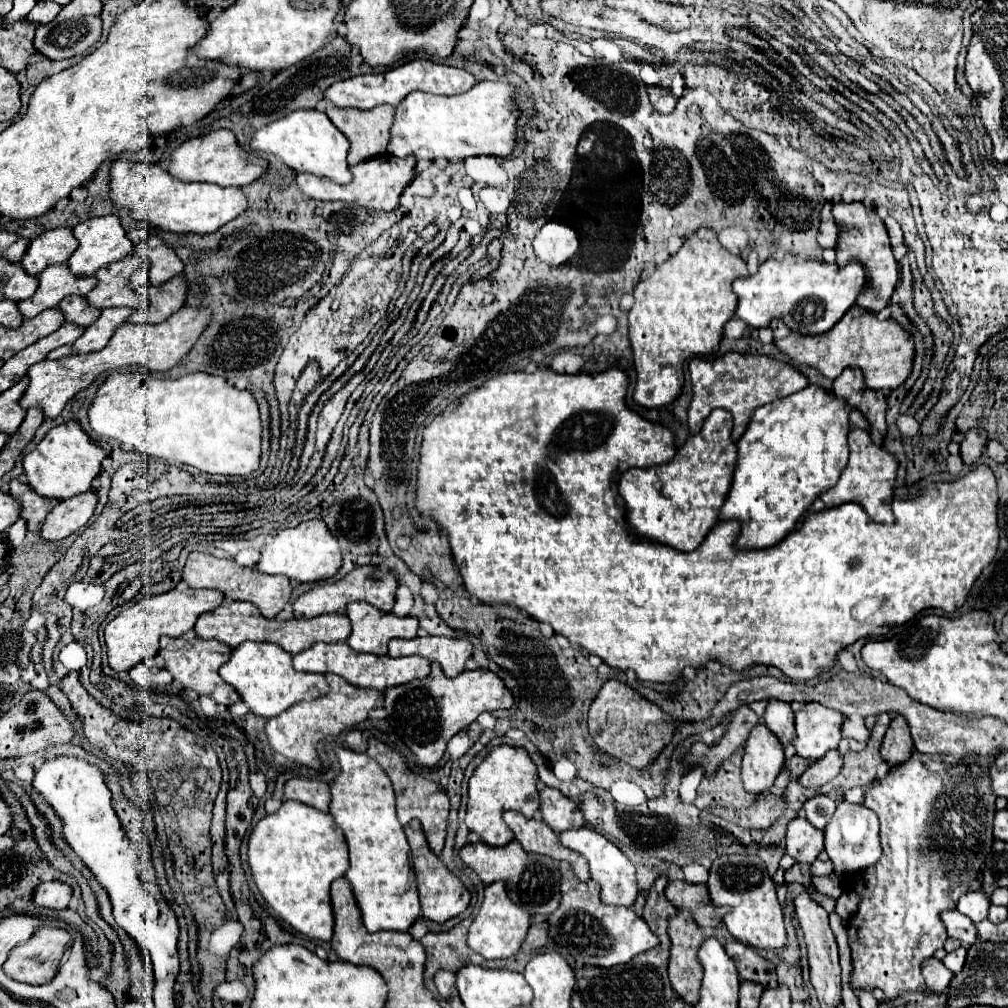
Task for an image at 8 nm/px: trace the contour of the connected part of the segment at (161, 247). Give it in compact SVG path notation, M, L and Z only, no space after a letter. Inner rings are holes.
M154 233L148 235L140 245L134 247L134 253L150 263L148 285L160 285L182 273L182 261L174 255L174 251Z

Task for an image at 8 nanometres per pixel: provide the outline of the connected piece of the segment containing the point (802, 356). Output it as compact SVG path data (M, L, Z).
M854 305L842 321L822 335L798 335L786 329L786 325L776 319L770 323L774 333L774 345L796 363L810 365L818 369L824 377L836 379L846 367L858 367L864 373L864 383L868 389L896 389L906 381L912 371L914 359L914 339L896 321L878 321L876 313L860 309Z

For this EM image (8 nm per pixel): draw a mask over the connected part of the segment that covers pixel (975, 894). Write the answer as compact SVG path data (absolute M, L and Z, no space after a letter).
M968 891L968 893L960 895L956 909L960 913L964 913L966 917L970 917L974 923L978 923L978 921L986 919L988 907L990 907L990 901L984 897L982 891Z

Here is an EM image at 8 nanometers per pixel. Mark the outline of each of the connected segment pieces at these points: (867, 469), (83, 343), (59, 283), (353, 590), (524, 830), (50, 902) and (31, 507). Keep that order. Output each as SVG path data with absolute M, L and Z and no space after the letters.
M852 429L848 433L848 447L850 447L850 461L846 469L842 471L838 483L824 491L820 499L826 503L826 507L838 507L844 503L858 503L864 507L864 511L870 515L872 521L884 523L884 525L894 525L894 515L890 509L890 501L894 497L894 479L896 479L896 469L898 461L878 447L872 437L868 437L868 431L864 429Z
M126 307L102 309L100 317L90 327L86 327L82 337L78 337L72 345L64 345L64 347L54 349L52 353L48 353L46 359L60 359L66 355L80 355L80 353L92 353L92 351L104 349L108 339L114 333L114 329L120 327L130 315L132 315L132 309L126 309Z
M52 265L44 269L38 281L38 291L28 301L18 303L24 319L34 319L44 309L56 307L68 295L86 295L96 285L94 277L74 277L66 265Z
M362 565L352 569L346 577L342 577L340 581L332 583L332 585L322 585L322 587L314 587L310 591L306 591L304 595L300 595L294 601L294 619L310 619L322 613L342 613L344 607L352 601L364 601L374 605L380 611L390 611L394 605L394 593L396 593L398 581L390 571L382 571L376 565Z
M504 813L504 821L512 829L514 839L520 841L524 851L548 855L548 857L558 859L558 861L568 861L574 875L580 881L590 879L586 859L580 857L576 851L570 851L570 849L562 847L560 841L558 841L558 835L554 831L550 831L550 827L544 821L526 819L520 813Z
M48 881L36 887L34 903L46 909L66 909L72 897L72 889L60 881Z
M18 479L10 481L10 495L20 501L20 505L22 505L20 517L26 521L28 531L34 531L34 533L40 531L44 517L58 503L54 499L46 499L46 497L32 493L32 489L26 483L20 483Z

